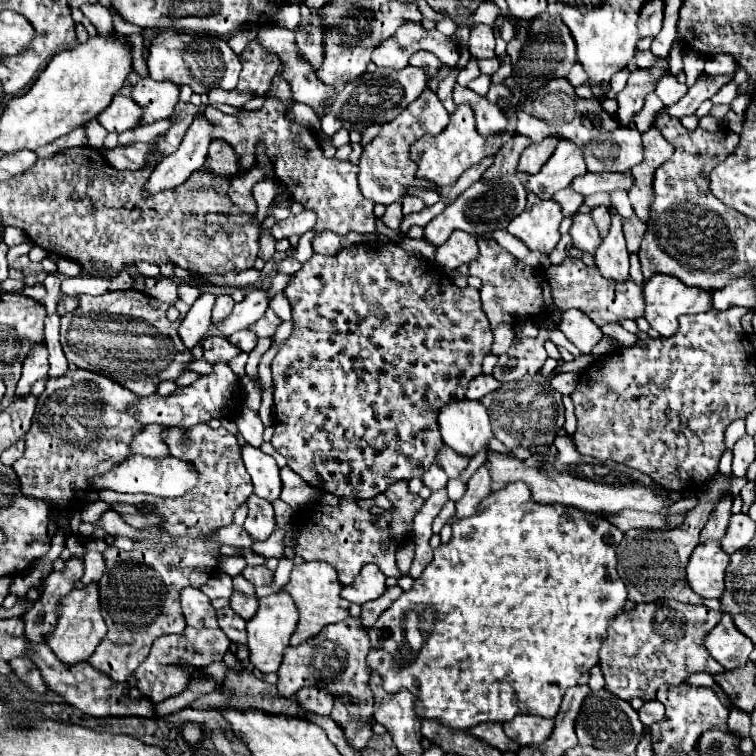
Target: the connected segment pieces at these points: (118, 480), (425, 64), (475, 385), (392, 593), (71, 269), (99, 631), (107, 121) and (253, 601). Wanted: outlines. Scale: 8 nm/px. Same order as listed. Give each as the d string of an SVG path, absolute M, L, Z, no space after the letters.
M128 456L126 462L120 466L112 468L104 476L96 478L92 482L94 490L116 490L116 492L146 492L146 494L156 494L164 498L174 498L174 496L184 496L198 484L198 472L194 472L194 464L184 464L184 460L178 460L174 456L166 458L146 458L146 456Z
M414 52L414 56L410 56L410 64L422 68L428 76L434 76L442 66L442 62L432 52Z
M480 374L480 376L476 376L476 378L470 382L470 388L468 388L468 392L466 392L466 398L480 400L482 396L486 396L488 392L498 390L498 388L500 388L500 384L498 384L498 380L494 380L494 376Z
M392 586L392 588L388 588L378 600L372 600L372 602L366 602L366 604L362 604L362 624L366 624L366 626L372 626L376 620L378 620L378 616L402 594L404 590L400 588L400 586Z
M60 258L58 270L62 270L62 276L80 276L82 274L80 264L74 260L66 260L66 258Z
M92 582L80 590L72 590L62 600L62 612L60 612L56 630L46 636L46 642L62 662L76 664L76 662L88 660L104 636L106 636L106 624L102 620L102 610L98 600L98 584Z
M114 96L110 106L98 116L98 122L108 132L126 132L138 128L138 120L142 120L142 108L138 108L130 96Z
M234 592L230 598L230 608L248 622L254 616L254 612L258 610L258 598L250 598L250 596L242 596L242 594Z

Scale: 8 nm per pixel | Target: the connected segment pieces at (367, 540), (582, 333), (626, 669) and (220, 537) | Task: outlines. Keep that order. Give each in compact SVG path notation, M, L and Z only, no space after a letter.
M408 482L390 484L388 494L392 508L384 510L380 516L374 516L372 512L360 508L358 500L354 498L340 498L338 506L328 506L328 504L314 506L314 510L310 510L306 518L298 520L298 524L294 526L296 554L302 556L306 562L308 560L328 562L338 570L338 578L342 580L344 586L352 584L362 566L368 562L378 564L386 576L400 578L394 554L398 546L406 540L406 536L412 532L412 520L422 508L424 500L408 490Z
M574 308L574 310L566 310L562 312L558 330L562 330L566 334L566 338L580 348L580 352L588 354L592 350L592 346L602 338L602 330L600 326L594 324L594 320L590 320L582 310Z
M656 600L638 604L630 612L620 612L608 628L608 640L600 648L600 670L604 674L606 690L614 692L614 696L622 696L622 700L630 702L630 698L642 698L644 702L656 698L656 690L662 684L678 684L686 680L690 674L706 672L710 676L718 676L724 668L706 652L704 638L706 634L720 622L722 612L710 610L706 606L682 604L676 600Z
M228 524L228 526L220 528L218 532L212 532L210 540L216 540L218 544L238 546L238 548L250 548L252 546L252 538L248 536L248 532L236 524Z

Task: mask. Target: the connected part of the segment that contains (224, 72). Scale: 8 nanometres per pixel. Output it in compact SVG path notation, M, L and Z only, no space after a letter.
M164 30L152 40L148 52L150 54L146 66L154 80L172 80L176 84L188 84L198 94L206 94L212 88L234 90L242 68L238 56L232 52L226 40L210 34Z

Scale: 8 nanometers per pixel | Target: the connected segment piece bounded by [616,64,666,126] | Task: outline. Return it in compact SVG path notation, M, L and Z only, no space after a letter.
M656 64L656 66L650 66L648 70L634 70L630 74L626 88L616 96L618 100L616 118L620 126L628 126L632 122L632 116L642 110L646 94L654 92L656 78L662 76L664 72L666 72L666 64Z

